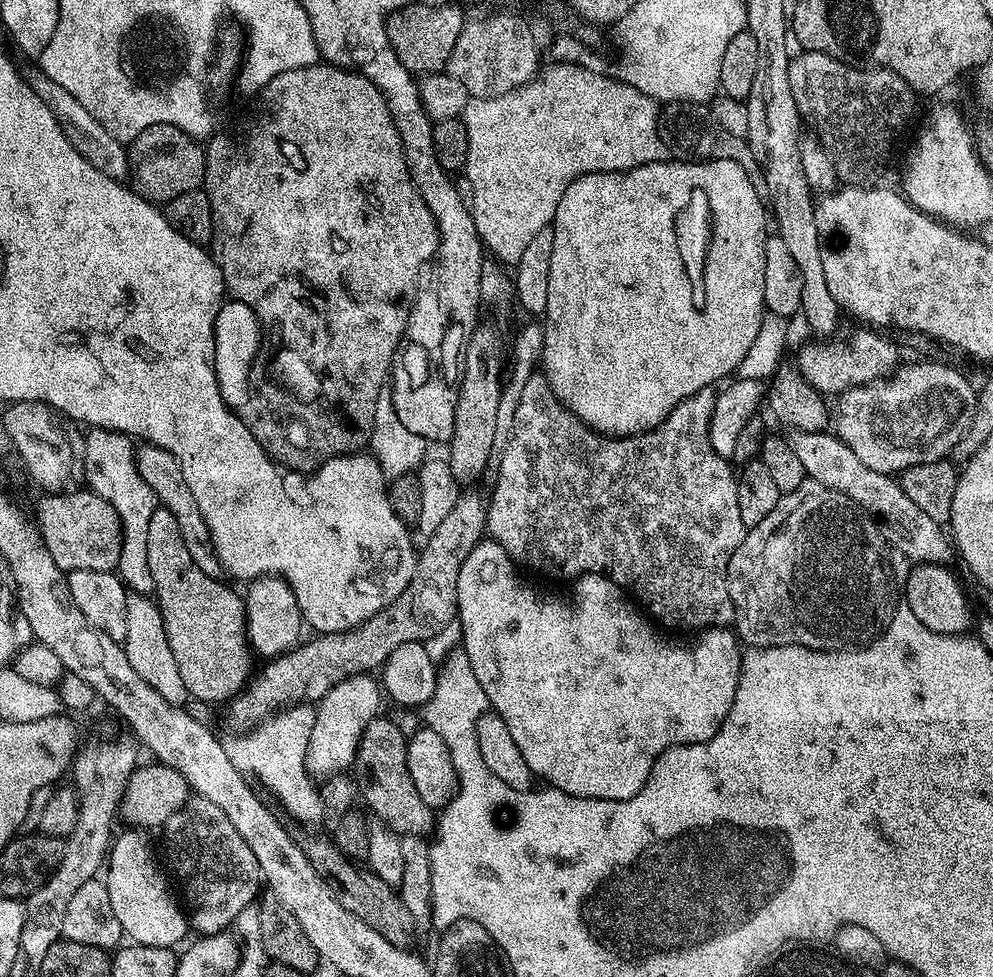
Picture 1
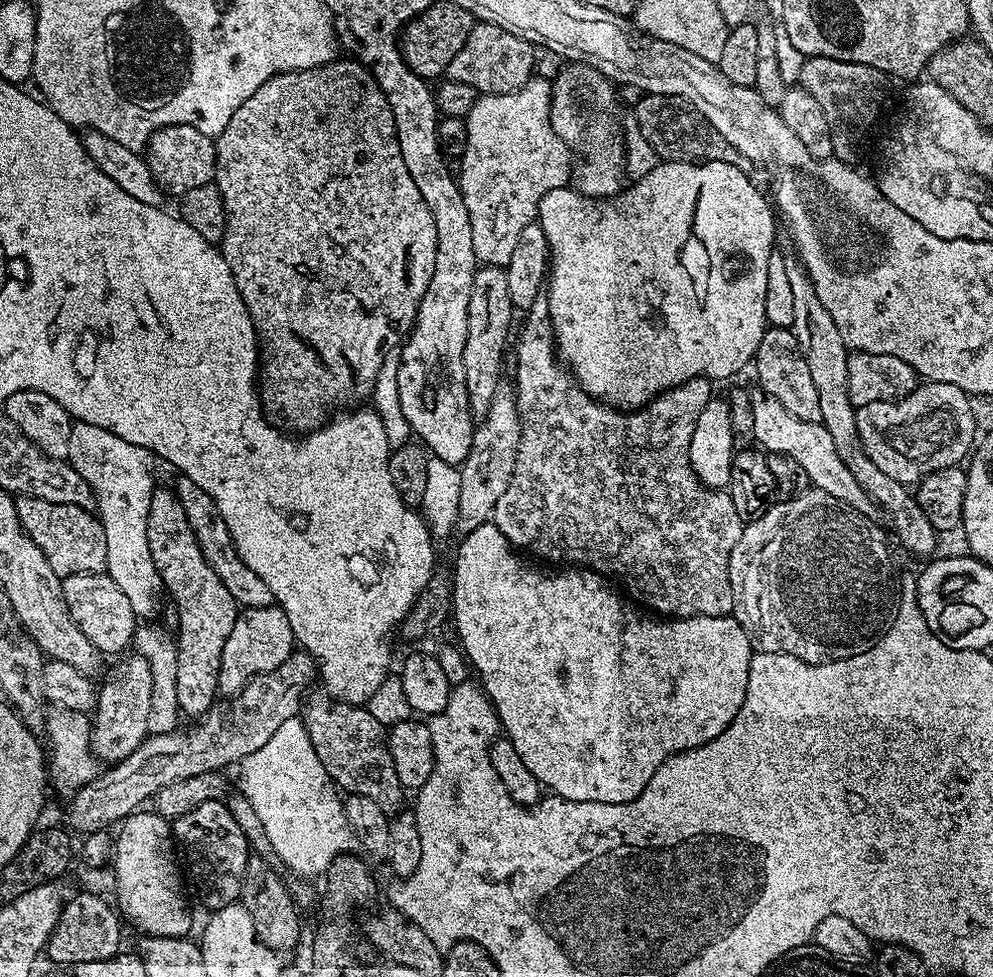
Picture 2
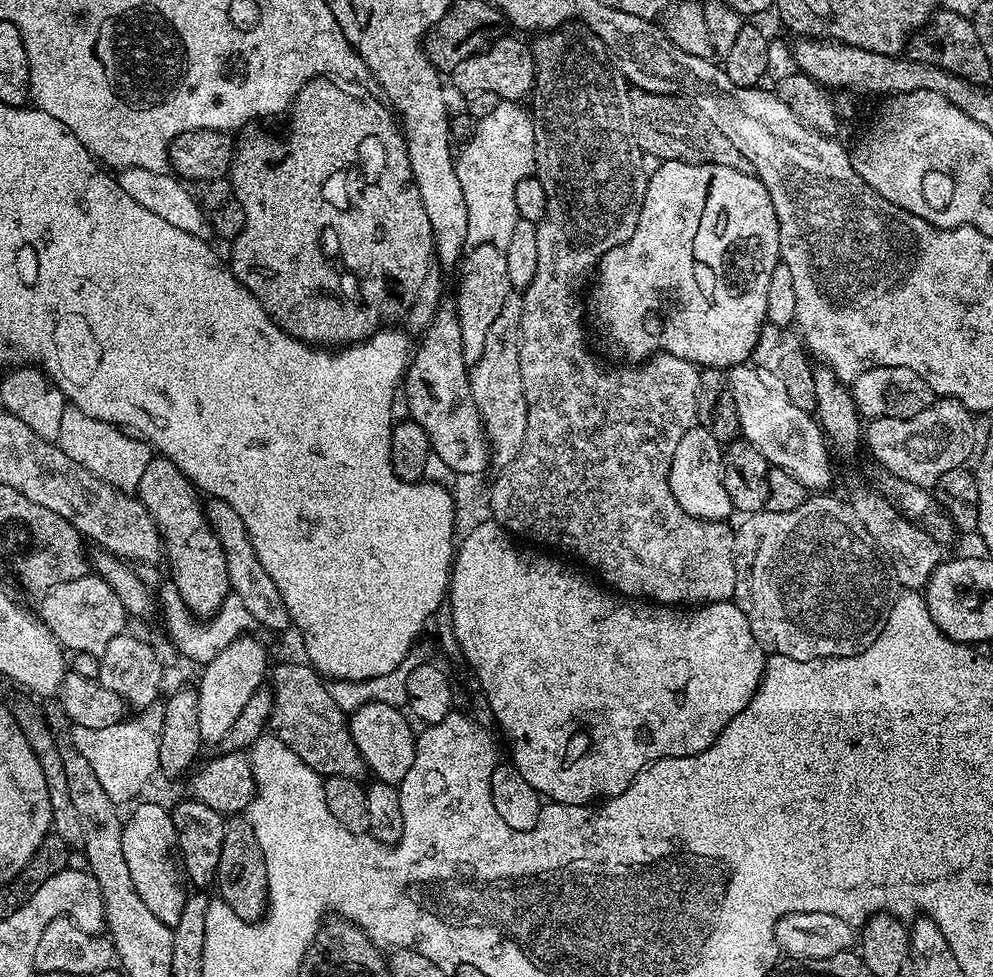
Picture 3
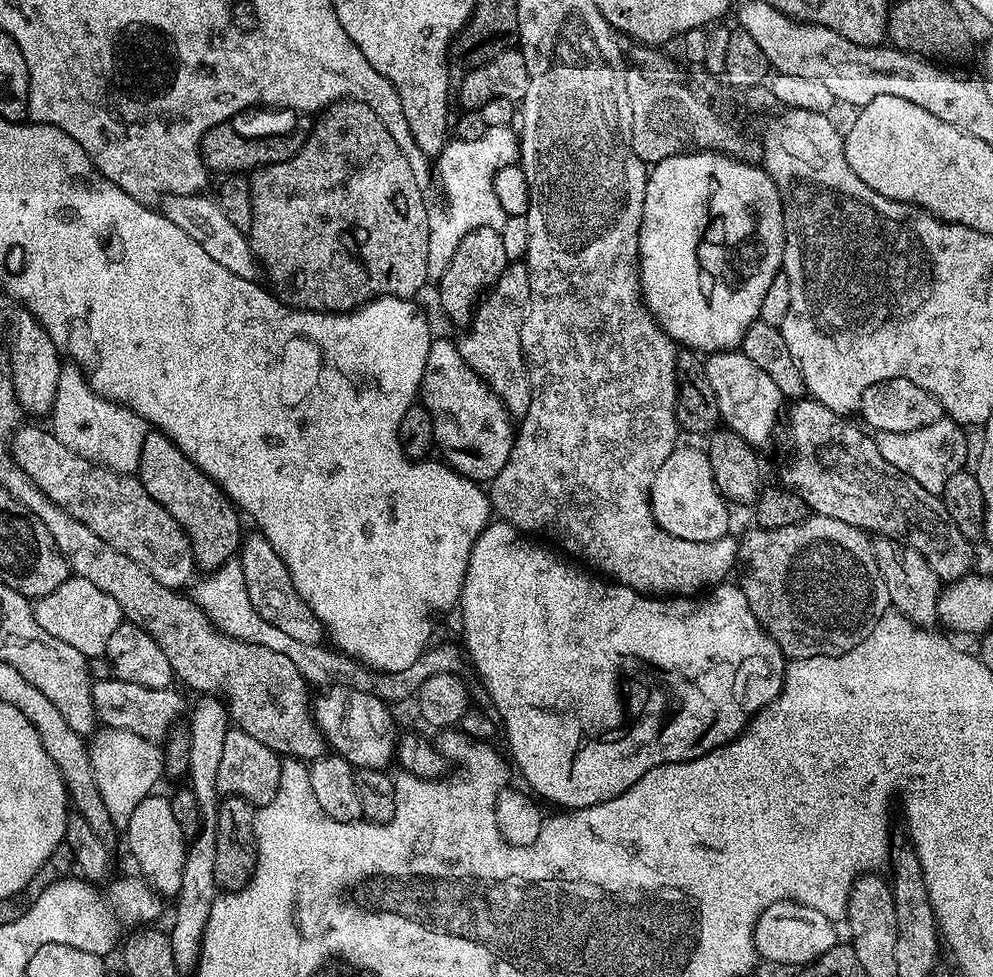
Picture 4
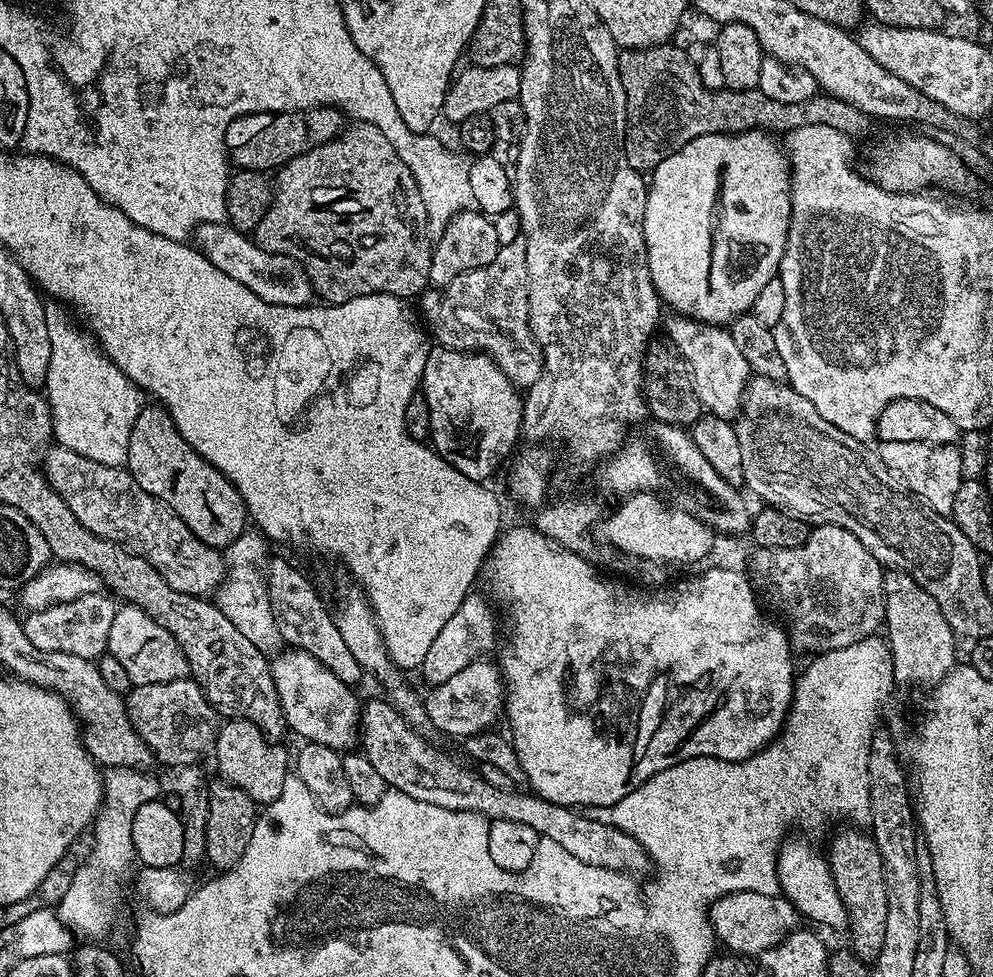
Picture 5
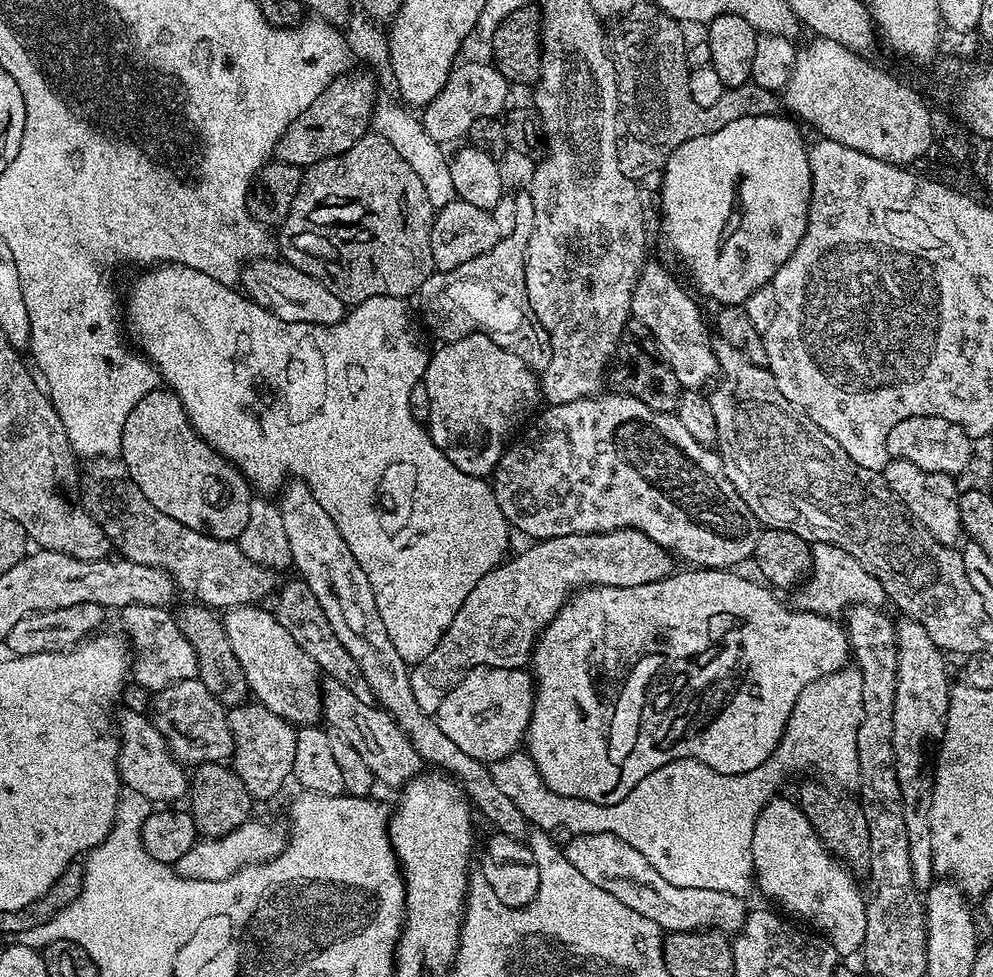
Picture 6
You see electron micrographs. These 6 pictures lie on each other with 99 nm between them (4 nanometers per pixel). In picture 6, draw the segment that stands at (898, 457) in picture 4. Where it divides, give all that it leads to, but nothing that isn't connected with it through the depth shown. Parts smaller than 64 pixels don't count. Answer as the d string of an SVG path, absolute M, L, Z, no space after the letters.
M893 458L889 459L888 463L884 465L882 475L886 483L890 486L892 493L908 507L908 513L910 513L937 542L952 546L957 543L955 541L956 539L961 539L962 529L960 526L960 511L958 510L961 489L959 487L956 488L955 483L957 481L953 479L953 477L948 476L945 472L922 470L922 466L914 466L914 462L895 460Z

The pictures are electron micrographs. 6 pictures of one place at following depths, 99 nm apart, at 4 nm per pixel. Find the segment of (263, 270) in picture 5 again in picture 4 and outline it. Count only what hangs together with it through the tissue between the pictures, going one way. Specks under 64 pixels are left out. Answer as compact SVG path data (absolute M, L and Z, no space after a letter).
M204 194L165 195L162 211L170 222L174 222L174 226L186 230L186 234L190 234L190 238L194 238L194 242L198 242L198 246L202 246L202 250L206 250L206 254L210 254L210 258L214 258L214 262L226 266L226 270L238 274L238 278L256 280L258 261L252 252L249 237L242 230L238 230L238 226L234 226L234 222L230 222L230 218L226 218L226 214L222 214L219 203L215 199L207 200L206 197L207 195Z

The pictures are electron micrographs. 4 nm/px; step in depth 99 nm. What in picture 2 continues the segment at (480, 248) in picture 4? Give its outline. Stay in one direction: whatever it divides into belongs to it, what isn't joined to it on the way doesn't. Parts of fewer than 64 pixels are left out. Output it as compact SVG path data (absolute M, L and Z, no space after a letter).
M491 266L477 267L474 286L470 290L470 310L466 326L466 350L462 362L466 370L466 390L468 408L473 417L482 418L494 402L494 394L500 391L500 371L504 368L504 347L508 344L508 331L512 328L514 309L510 302L510 290L506 287L506 274L503 268Z

